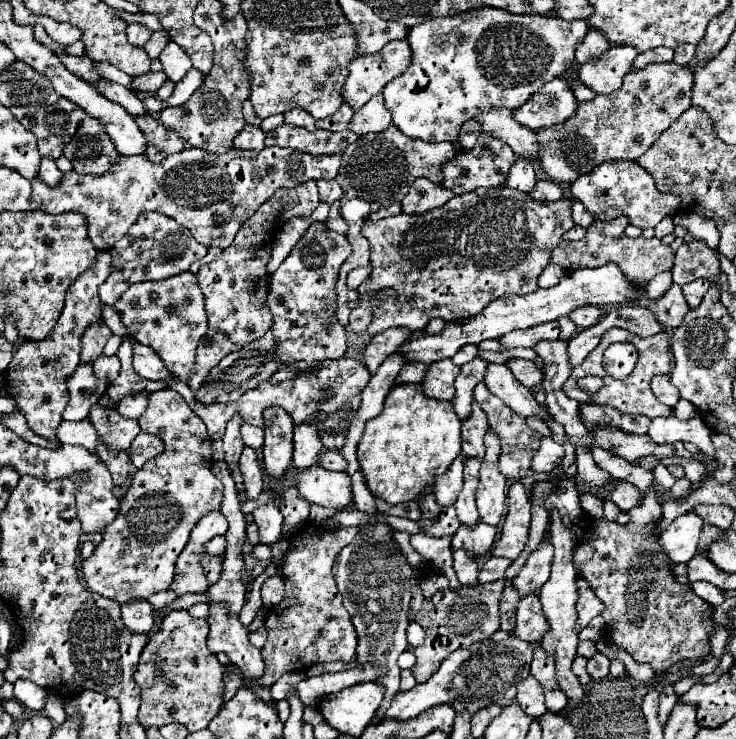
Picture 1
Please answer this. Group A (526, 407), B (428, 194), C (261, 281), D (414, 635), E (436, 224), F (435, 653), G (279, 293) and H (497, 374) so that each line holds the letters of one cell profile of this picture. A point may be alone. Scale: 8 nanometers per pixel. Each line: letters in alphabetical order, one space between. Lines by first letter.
A H
B
C
D
E
F
G

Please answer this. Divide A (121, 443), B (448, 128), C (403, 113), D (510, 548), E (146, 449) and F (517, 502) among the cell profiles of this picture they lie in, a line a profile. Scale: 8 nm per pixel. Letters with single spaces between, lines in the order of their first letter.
A
B C
D F
E

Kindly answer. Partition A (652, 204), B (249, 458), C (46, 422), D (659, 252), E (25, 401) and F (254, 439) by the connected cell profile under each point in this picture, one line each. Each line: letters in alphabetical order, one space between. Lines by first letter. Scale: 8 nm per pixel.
A
B
C E
D
F

